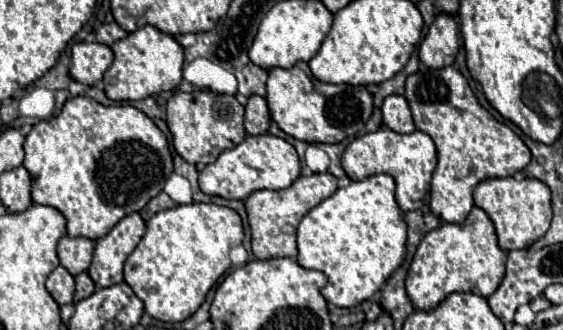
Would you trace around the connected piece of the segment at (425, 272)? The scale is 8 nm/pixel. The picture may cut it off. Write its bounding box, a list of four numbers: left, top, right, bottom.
[407,208,505,312]

